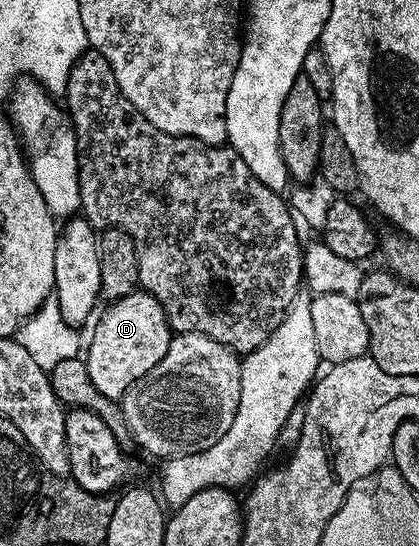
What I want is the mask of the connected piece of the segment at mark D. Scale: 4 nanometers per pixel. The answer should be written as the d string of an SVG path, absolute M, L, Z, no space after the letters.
M134 292L122 298L110 301L105 311L100 311L96 319L97 327L93 330L93 335L87 338L87 349L83 357L85 367L91 376L91 384L103 392L103 396L119 400L163 356L167 356L167 348L171 331L169 321L165 315L165 309L155 300L155 296L144 292Z

